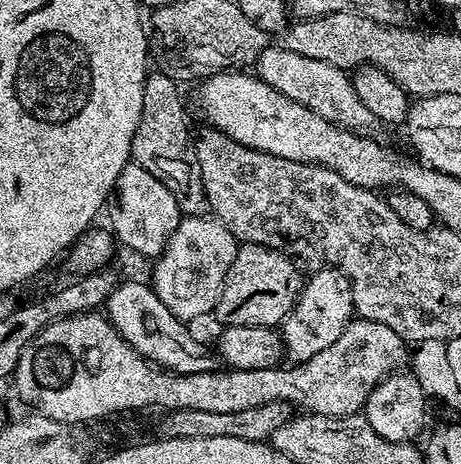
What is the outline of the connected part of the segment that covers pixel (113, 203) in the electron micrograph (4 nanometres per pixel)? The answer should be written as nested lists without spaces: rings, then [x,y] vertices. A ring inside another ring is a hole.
[[[135,163],[127,164],[123,171],[119,171],[119,179],[107,202],[108,213],[108,224],[114,238],[120,244],[122,241],[131,252],[148,259],[160,257],[183,216],[175,203],[175,195],[171,195],[171,191],[167,191],[167,187],[163,187],[163,183],[159,183],[151,171],[143,171],[143,167]]]

